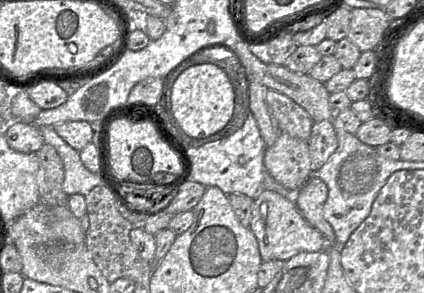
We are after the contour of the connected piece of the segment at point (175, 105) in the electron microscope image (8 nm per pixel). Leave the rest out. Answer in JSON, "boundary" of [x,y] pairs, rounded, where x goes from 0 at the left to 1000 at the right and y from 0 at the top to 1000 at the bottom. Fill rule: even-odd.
{"boundary":[[[467,218],[432,242],[406,297],[406,379],[420,427],[443,464],[486,471],[540,413],[552,365],[550,290],[524,232],[505,218]]]}

